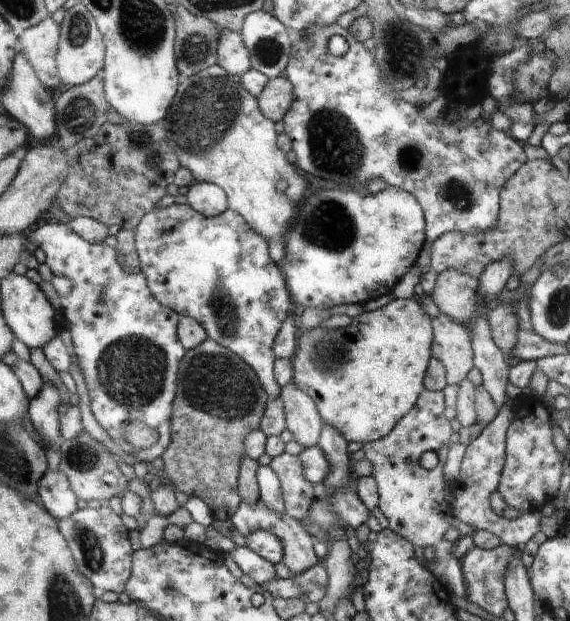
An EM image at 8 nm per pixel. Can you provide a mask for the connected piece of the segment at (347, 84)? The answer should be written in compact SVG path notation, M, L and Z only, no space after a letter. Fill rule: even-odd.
M337 23L330 26L313 26L308 36L301 36L301 39L296 42L295 46L292 46L291 63L287 67L287 74L285 75L293 85L295 99L292 100L291 108L286 112L282 121L285 127L284 133L288 134L292 140L291 147L294 153L296 153L297 166L302 171L307 171L310 175L314 175L314 177L330 179L334 183L342 183L342 185L350 185L350 187L363 188L372 180L382 180L388 186L402 188L404 191L411 192L419 200L421 207L424 208L427 215L427 238L430 243L448 232L476 233L490 229L499 216L500 192L502 191L502 187L504 187L504 183L526 161L526 157L524 157L526 153L524 153L524 149L520 151L520 143L510 137L510 132L494 128L490 120L488 121L481 117L464 125L462 117L464 117L464 113L466 113L471 104L459 102L456 99L450 103L453 108L453 118L450 121L445 120L444 114L442 114L435 121L430 122L423 117L420 109L414 107L414 104L410 105L409 102L406 102L401 97L398 98L396 93L392 92L388 86L382 83L380 76L380 70L374 61L373 55L370 55L364 49L363 43L356 41L347 29L342 28ZM332 35L340 35L340 37L344 37L347 40L348 51L344 55L333 56L328 53L327 43Z

